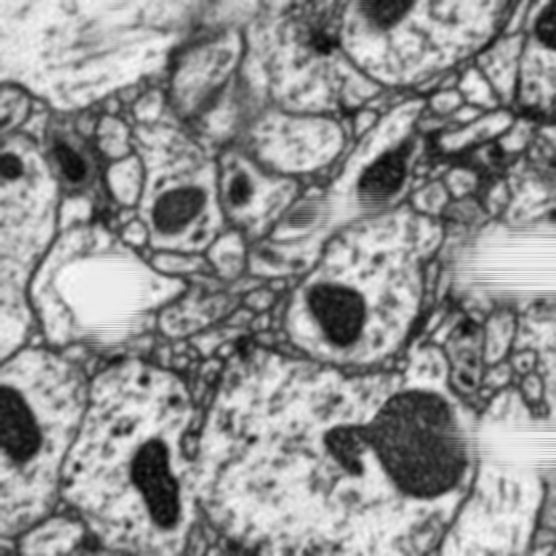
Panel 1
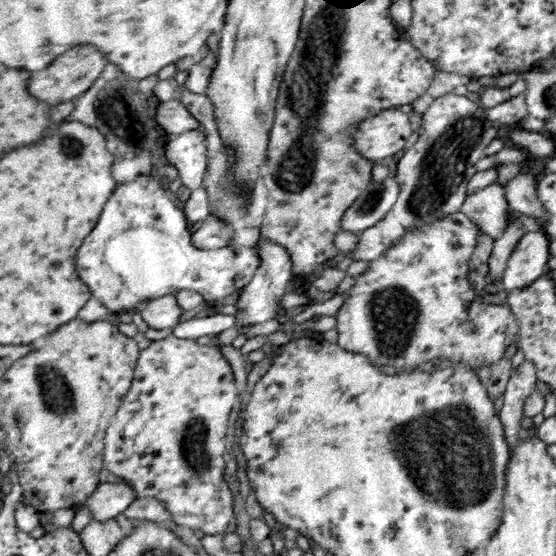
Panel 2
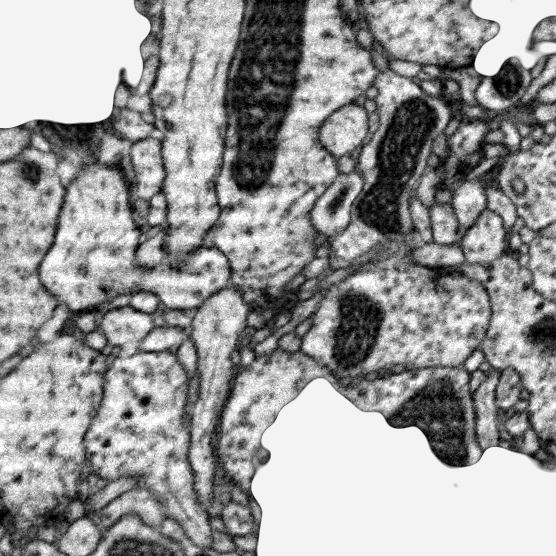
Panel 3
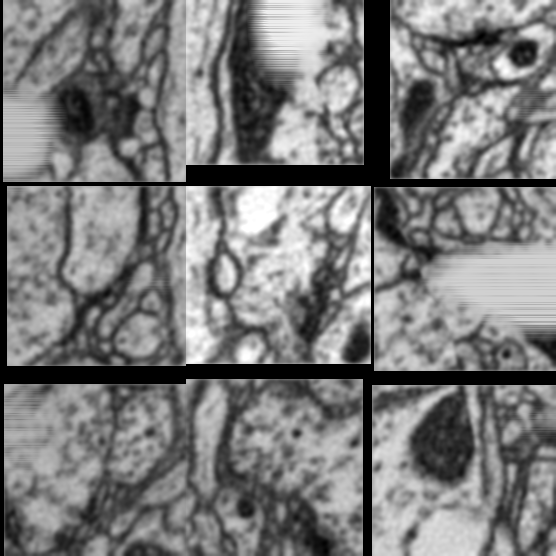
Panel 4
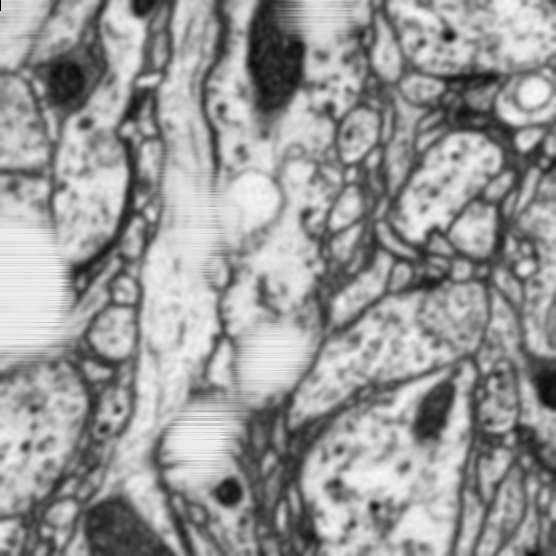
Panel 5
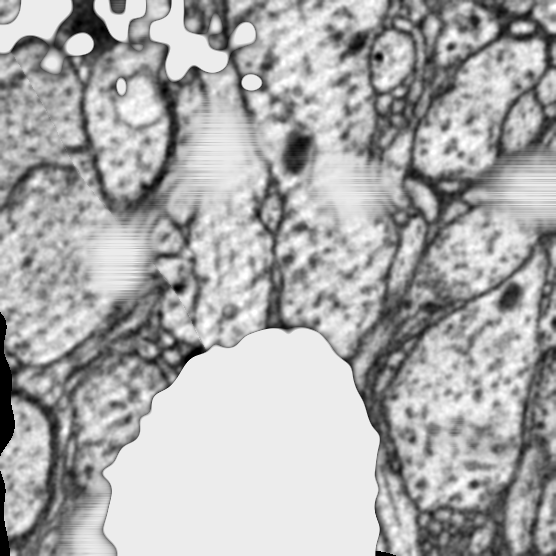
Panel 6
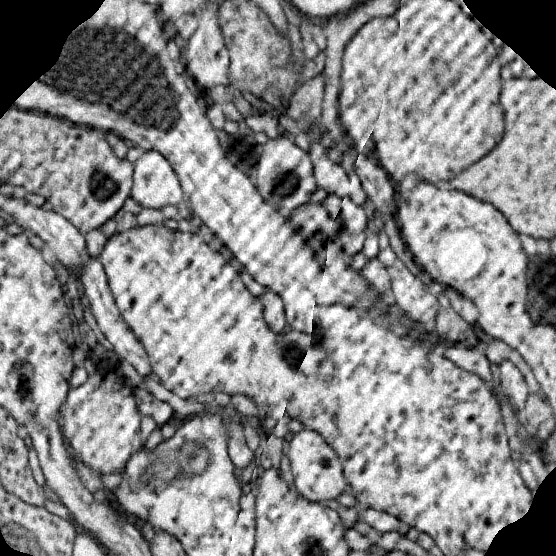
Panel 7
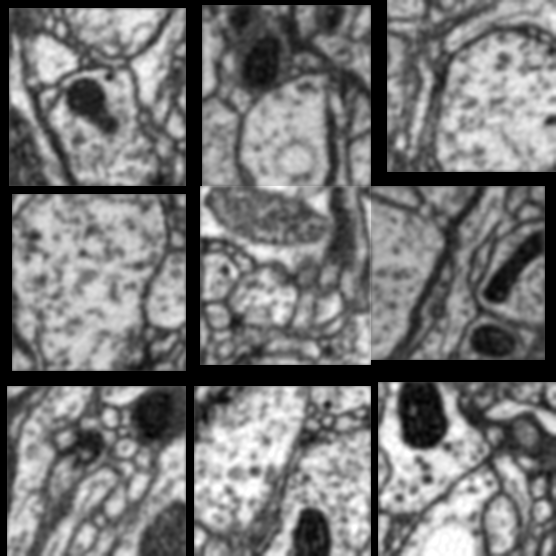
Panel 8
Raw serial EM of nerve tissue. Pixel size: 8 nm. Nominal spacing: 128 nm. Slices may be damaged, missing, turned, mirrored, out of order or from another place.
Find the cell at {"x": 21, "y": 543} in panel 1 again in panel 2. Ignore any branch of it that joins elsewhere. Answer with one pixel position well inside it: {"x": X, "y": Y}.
{"x": 108, "y": 501}

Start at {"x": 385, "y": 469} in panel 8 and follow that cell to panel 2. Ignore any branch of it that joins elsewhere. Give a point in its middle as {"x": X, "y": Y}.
{"x": 384, "y": 135}

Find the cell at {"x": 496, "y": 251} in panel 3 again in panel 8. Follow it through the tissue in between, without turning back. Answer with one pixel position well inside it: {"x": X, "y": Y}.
{"x": 503, "y": 528}

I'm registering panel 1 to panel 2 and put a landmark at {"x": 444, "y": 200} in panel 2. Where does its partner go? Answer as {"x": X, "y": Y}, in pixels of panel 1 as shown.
{"x": 391, "y": 207}

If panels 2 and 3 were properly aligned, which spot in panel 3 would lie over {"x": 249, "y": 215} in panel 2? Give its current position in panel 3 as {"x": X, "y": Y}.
{"x": 206, "y": 220}

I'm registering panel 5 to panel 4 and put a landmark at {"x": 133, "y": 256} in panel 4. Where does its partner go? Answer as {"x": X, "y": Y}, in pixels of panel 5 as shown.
{"x": 115, "y": 248}

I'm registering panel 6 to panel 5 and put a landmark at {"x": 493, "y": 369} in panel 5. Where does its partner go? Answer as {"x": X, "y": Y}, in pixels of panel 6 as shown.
{"x": 552, "y": 282}

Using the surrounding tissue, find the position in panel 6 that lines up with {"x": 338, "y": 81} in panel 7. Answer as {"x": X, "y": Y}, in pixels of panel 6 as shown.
{"x": 84, "y": 343}

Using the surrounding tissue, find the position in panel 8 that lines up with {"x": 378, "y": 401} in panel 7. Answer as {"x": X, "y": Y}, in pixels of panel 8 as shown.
{"x": 90, "y": 292}

